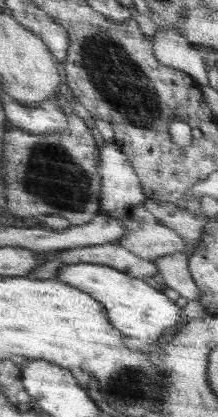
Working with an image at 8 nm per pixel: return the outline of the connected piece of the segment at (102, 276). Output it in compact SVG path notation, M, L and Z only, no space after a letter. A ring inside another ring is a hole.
M68 263L57 270L57 279L88 292L93 299L104 304L113 327L125 333L125 336L157 344L165 337L165 332L171 332L169 328L175 328L181 322L179 306L167 298L163 291L151 288L143 279L121 272L120 269L99 264Z

